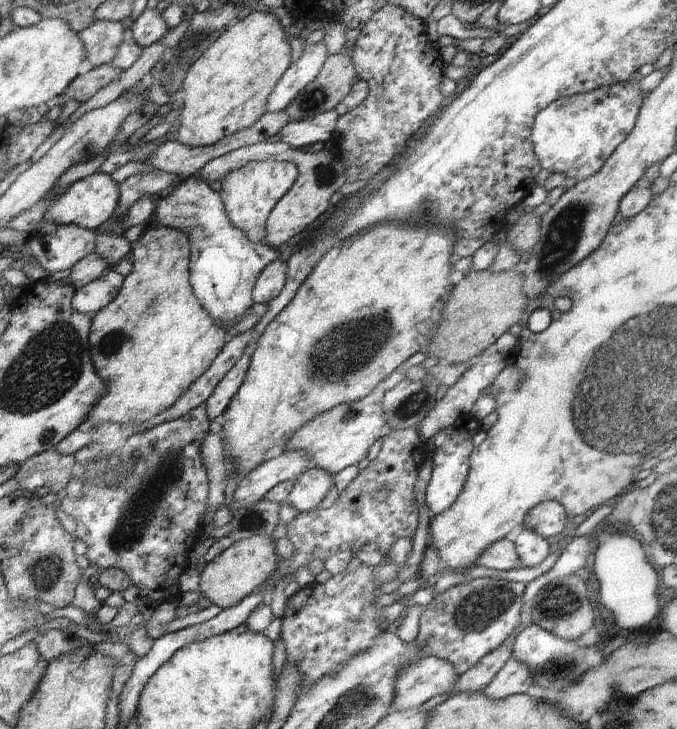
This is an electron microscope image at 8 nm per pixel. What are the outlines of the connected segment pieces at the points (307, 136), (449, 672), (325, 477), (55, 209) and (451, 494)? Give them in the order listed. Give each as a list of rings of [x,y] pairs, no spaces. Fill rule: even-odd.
[[[329,110],[315,118],[293,121],[281,130],[281,142],[290,148],[307,148],[319,142],[332,141],[340,115],[336,110]]]
[[[437,656],[417,660],[400,672],[396,680],[396,697],[392,700],[393,711],[408,711],[439,694],[451,693],[460,679],[455,664]]]
[[[310,468],[299,478],[291,491],[288,504],[299,514],[315,510],[335,486],[333,474],[324,468]]]
[[[96,173],[79,180],[67,192],[57,195],[52,200],[49,211],[45,214],[42,223],[51,222],[51,224],[57,225],[77,224],[97,232],[103,224],[110,221],[111,216],[117,210],[117,205],[120,205],[119,184],[109,174]]]
[[[463,414],[453,424],[439,431],[433,437],[436,447],[434,454],[432,476],[426,487],[425,502],[431,516],[439,516],[457,502],[459,495],[464,491],[468,482],[471,463],[470,458],[476,447],[473,446],[473,438],[480,430],[480,421],[475,416]]]

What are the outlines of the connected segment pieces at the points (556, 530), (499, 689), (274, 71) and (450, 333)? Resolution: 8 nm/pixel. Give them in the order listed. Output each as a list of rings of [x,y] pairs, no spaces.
[[[547,500],[528,512],[528,518],[525,519],[523,527],[543,534],[548,540],[554,540],[565,528],[568,528],[570,518],[564,504]]]
[[[509,660],[499,674],[484,688],[490,699],[506,699],[509,696],[527,692],[536,683],[533,671],[527,664]]]
[[[253,11],[225,29],[191,66],[179,100],[182,111],[173,138],[189,147],[207,147],[253,128],[269,110],[269,96],[292,67],[291,44],[277,16]]]
[[[521,268],[507,272],[489,272],[489,269],[467,273],[456,282],[448,303],[445,304],[443,320],[427,346],[426,356],[434,356],[439,362],[457,366],[479,357],[493,349],[503,334],[514,324],[521,324],[528,310],[529,297],[524,291],[525,277]]]

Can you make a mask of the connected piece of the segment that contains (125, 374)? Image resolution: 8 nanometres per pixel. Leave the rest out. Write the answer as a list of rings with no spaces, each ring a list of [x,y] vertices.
[[[154,223],[133,243],[130,255],[132,271],[126,276],[119,296],[92,318],[89,342],[92,344],[93,364],[97,364],[101,378],[108,381],[109,394],[89,412],[89,426],[139,426],[147,423],[154,416],[173,408],[173,404],[177,404],[181,396],[211,368],[225,348],[229,332],[213,322],[193,292],[191,256],[188,235],[167,225]]]

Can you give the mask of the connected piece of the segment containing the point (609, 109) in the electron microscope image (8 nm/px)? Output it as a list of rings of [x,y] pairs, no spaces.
[[[637,78],[628,83],[576,94],[552,102],[536,117],[532,141],[544,170],[565,174],[567,188],[597,174],[617,147],[632,134],[636,116],[643,102]]]

